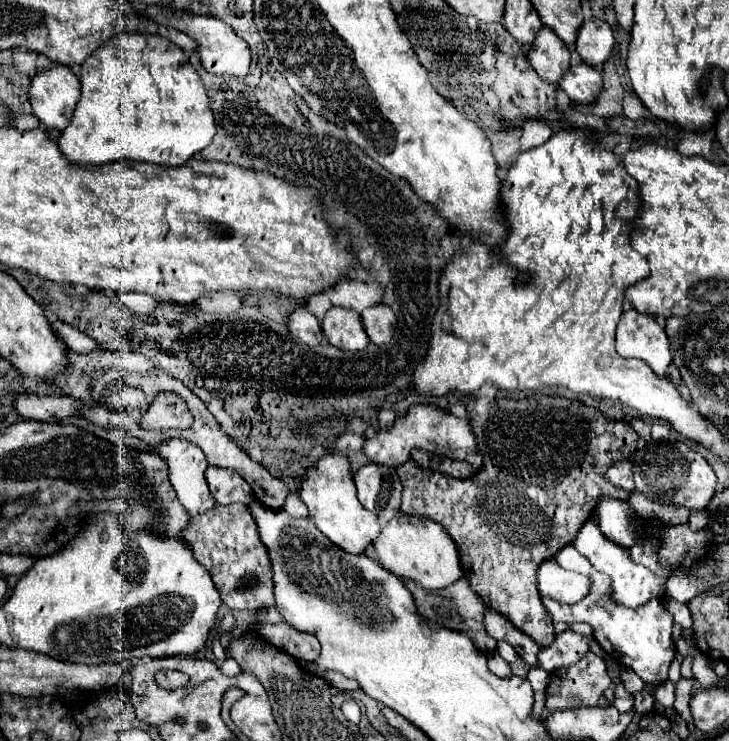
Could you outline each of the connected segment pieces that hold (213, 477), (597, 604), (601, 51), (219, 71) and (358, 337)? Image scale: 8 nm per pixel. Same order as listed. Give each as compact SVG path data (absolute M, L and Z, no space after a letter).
M208 466L206 480L212 496L220 504L234 504L234 502L250 504L254 500L254 494L248 482L244 482L244 478L240 478L234 470Z
M566 546L564 550L560 550L560 554L556 554L556 562L564 570L588 576L592 586L590 586L588 596L584 600L580 600L578 604L572 604L572 606L564 606L560 602L552 602L550 598L542 598L544 608L552 616L552 622L554 624L562 622L562 624L568 624L568 626L576 624L576 622L586 622L594 628L594 640L612 658L616 658L626 668L634 670L644 682L658 686L664 680L668 680L668 668L670 668L670 662L674 660L676 646L674 646L672 636L670 636L674 620L672 620L672 614L664 608L664 598L656 596L656 598L648 600L646 604L642 604L638 608L618 606L610 598L606 598L608 586L610 586L608 578L604 578L604 574L596 574L590 560L582 552L578 552L574 546Z
M588 20L582 24L576 40L576 52L584 62L602 66L614 48L614 32L606 20Z
M150 8L148 14L166 26L172 26L190 38L194 38L200 48L198 56L202 60L202 66L216 76L248 76L250 74L250 46L244 38L240 38L228 24L222 20L216 20L212 16L202 16L202 14L192 14L192 12L174 12L174 10L162 10L162 8Z
M332 306L322 320L322 332L326 340L340 350L356 352L364 350L370 344L360 314L350 308Z

